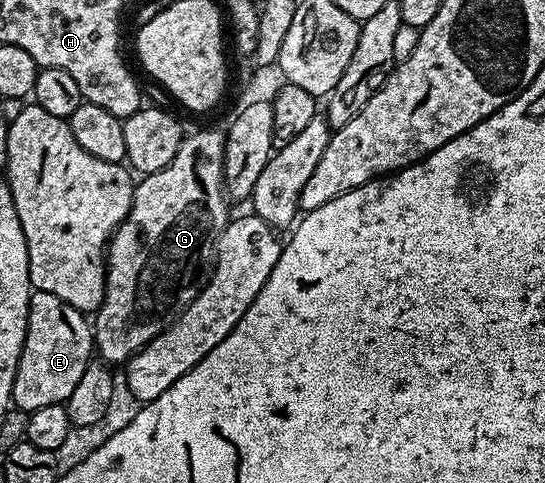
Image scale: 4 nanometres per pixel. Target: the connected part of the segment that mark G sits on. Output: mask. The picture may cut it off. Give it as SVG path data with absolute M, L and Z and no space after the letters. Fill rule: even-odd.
M221 129L187 133L170 163L160 168L160 172L137 179L128 216L110 238L104 300L92 318L96 354L101 361L107 364L129 362L137 350L143 350L157 334L167 330L198 294L200 286L194 281L215 257L218 238L232 217L222 180L225 143L226 135Z

